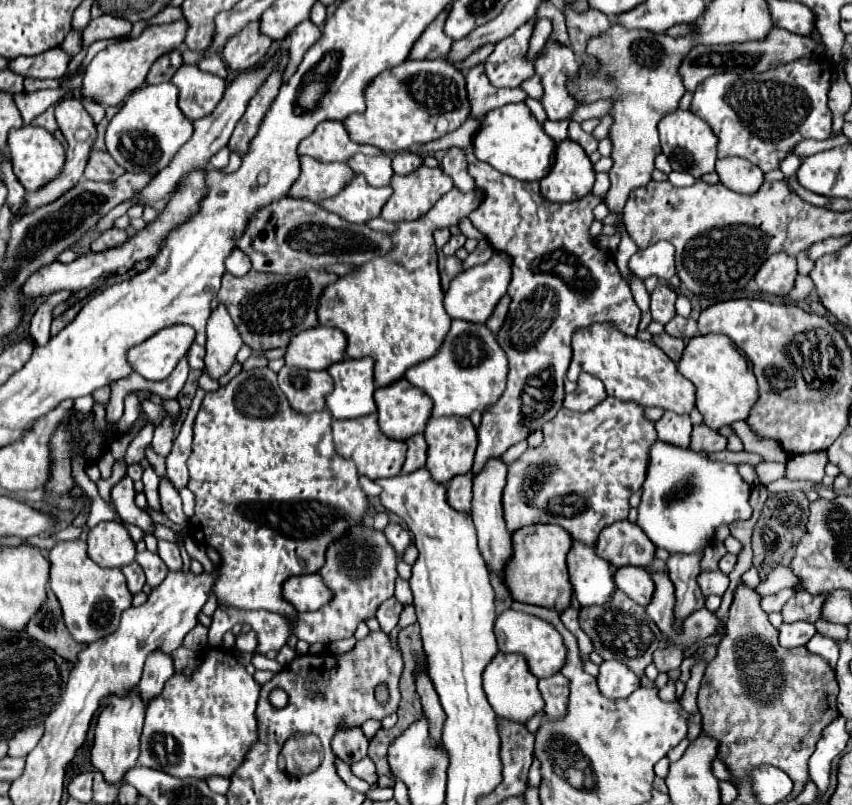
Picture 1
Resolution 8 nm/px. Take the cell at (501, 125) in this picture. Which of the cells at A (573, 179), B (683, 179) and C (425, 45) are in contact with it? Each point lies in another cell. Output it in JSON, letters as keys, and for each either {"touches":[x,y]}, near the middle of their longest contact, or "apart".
{"A":{"touches":[553,163]},"B":"apart","C":"apart"}

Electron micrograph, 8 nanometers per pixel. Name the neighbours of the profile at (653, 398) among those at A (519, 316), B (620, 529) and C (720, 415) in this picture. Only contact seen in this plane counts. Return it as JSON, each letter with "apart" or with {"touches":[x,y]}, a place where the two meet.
{"A":{"touches":[589,325]},"B":"apart","C":{"touches":[689,380]}}

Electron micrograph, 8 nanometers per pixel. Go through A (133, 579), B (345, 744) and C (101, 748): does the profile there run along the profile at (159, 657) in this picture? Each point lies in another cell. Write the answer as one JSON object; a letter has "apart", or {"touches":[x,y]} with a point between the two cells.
{"A":"apart","B":"apart","C":{"touches":[141,695]}}

